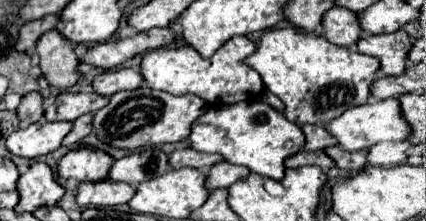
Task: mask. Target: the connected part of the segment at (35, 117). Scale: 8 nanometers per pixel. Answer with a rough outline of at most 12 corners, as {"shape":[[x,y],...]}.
{"shape":[[29,92],[17,108],[23,126],[43,118],[43,96]]}

